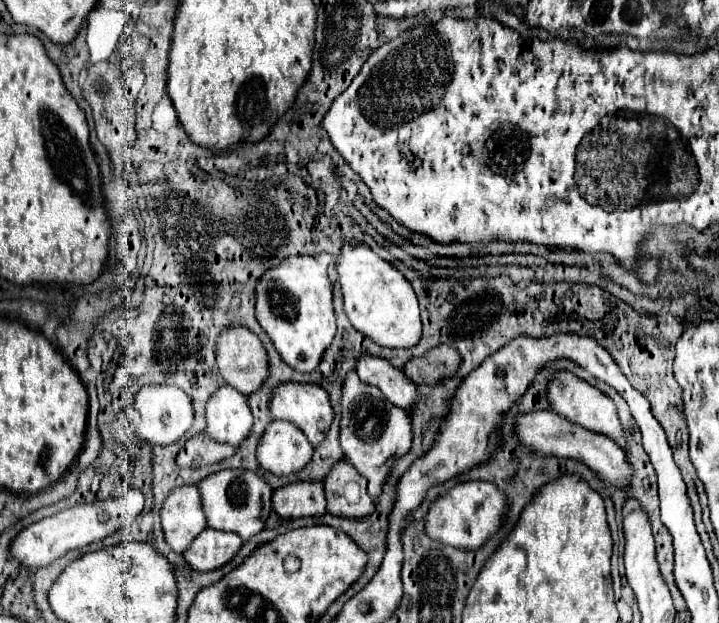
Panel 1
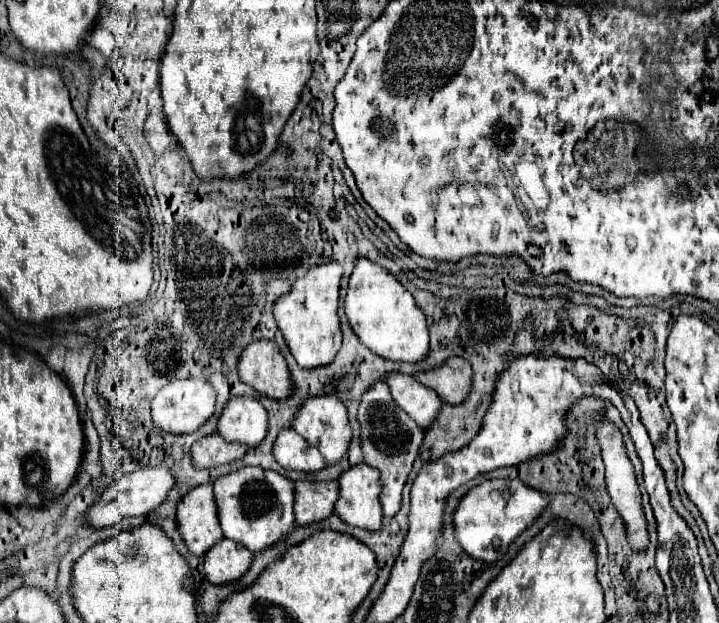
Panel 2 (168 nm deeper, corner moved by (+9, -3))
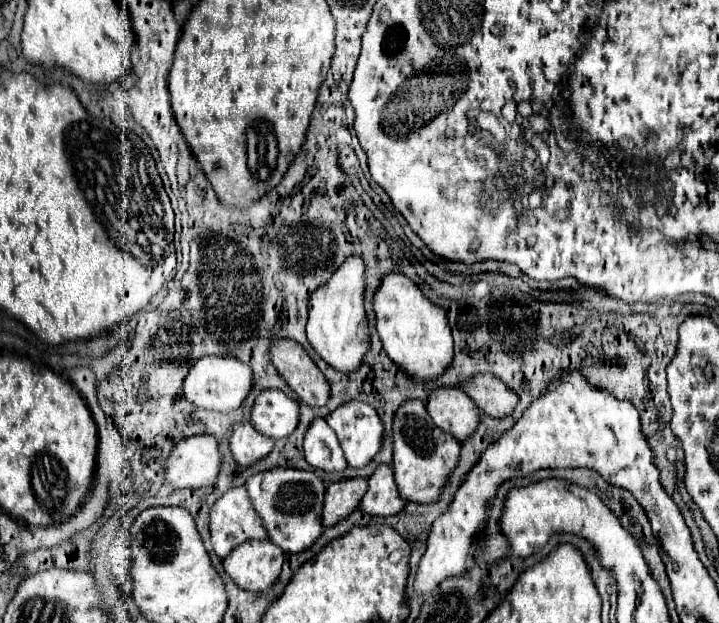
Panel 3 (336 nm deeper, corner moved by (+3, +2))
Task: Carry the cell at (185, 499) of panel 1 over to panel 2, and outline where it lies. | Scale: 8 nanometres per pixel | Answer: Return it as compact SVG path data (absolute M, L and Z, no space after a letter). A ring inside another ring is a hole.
M198 485L190 489L176 505L176 529L194 555L202 555L224 535L218 531L212 485Z

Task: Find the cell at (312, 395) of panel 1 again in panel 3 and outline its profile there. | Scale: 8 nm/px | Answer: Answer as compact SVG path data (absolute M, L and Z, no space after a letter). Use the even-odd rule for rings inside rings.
M346 402L328 414L326 420L336 432L350 466L362 468L380 452L384 444L384 424L368 402Z

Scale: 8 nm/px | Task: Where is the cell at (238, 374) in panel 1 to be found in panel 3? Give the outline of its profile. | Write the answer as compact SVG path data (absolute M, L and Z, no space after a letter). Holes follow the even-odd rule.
M280 338L280 342L272 344L270 356L302 402L308 406L324 406L330 400L330 384L326 376L298 342Z

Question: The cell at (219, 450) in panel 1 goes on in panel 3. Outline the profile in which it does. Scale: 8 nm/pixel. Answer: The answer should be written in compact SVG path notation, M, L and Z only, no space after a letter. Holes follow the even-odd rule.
M250 422L236 424L232 434L228 436L228 442L234 460L244 468L266 458L274 446L274 440L260 434Z

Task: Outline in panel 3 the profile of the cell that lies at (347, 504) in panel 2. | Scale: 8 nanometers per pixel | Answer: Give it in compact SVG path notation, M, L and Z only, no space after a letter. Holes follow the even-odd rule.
M380 464L368 478L368 492L360 502L360 510L374 516L394 516L406 506L406 498L400 496L392 466Z

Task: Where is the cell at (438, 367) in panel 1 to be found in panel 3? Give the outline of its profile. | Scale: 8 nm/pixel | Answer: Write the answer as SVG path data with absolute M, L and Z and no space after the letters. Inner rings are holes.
M480 374L472 378L472 382L464 382L464 386L458 388L470 394L470 398L488 416L494 418L506 418L508 414L514 412L516 404L520 402L520 396L492 374Z

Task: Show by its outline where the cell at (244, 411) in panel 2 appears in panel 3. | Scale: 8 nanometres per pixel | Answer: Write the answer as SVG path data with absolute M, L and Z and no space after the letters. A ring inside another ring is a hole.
M264 390L252 406L252 424L268 438L290 436L300 422L300 404L282 390Z

